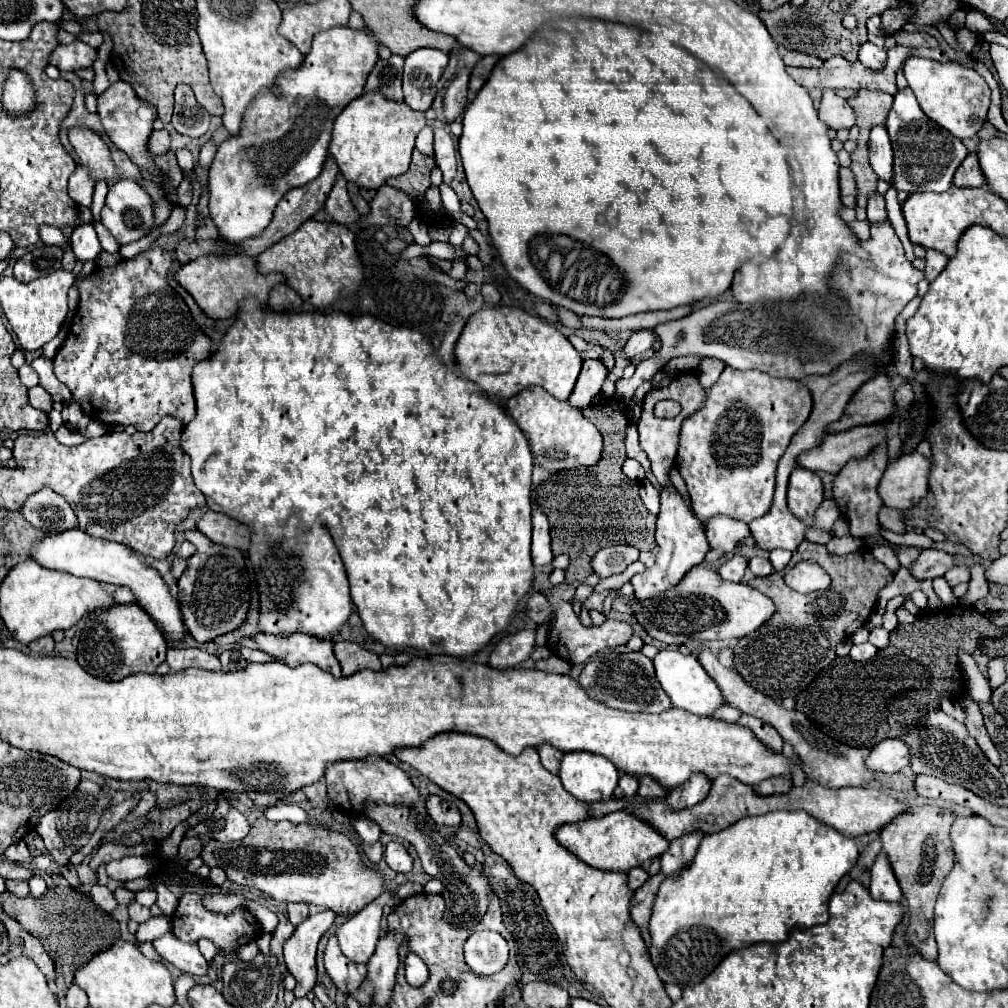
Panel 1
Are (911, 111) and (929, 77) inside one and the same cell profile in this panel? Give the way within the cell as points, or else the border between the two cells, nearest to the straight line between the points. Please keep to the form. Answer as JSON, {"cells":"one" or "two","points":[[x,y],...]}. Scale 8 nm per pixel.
{"cells":"two","points":[[908,87],[915,93],[921,110],[933,122],[939,124],[942,129],[949,130],[953,136],[962,140]]}

